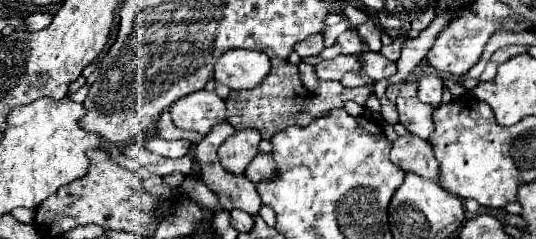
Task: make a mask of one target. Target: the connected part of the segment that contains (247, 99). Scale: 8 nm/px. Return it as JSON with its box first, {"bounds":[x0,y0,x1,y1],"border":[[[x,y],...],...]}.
{"bounds":[226,58,373,140],"border":[[[272,58],[272,70],[268,74],[268,78],[264,78],[264,82],[252,90],[240,90],[240,92],[230,92],[230,96],[226,98],[226,106],[228,106],[228,122],[234,126],[234,128],[256,128],[260,132],[260,136],[264,140],[270,140],[272,134],[288,128],[288,126],[308,126],[310,122],[314,122],[316,118],[320,116],[326,116],[330,114],[332,110],[336,108],[344,108],[344,104],[348,100],[356,100],[360,106],[364,106],[366,98],[373,93],[372,90],[368,90],[366,86],[360,86],[360,88],[346,88],[342,86],[340,82],[326,82],[326,80],[318,80],[318,86],[314,90],[308,90],[302,80],[300,80],[300,74],[298,74],[298,68],[294,64],[290,64],[288,60],[280,60],[280,58]]]}

